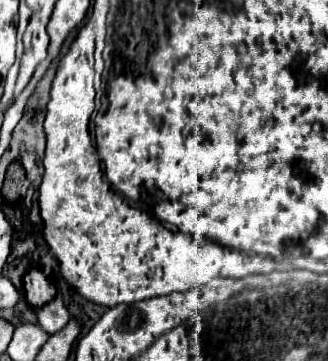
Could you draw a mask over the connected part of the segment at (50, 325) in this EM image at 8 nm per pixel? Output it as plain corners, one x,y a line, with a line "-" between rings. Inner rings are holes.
60,296
54,298
52,302
48,302
46,306
42,306
36,314
38,314
38,324
40,324
40,328
42,328
48,336
52,336
52,334
56,334
58,330
62,330
64,324
68,324
68,320
70,320
70,314
68,314
68,310
66,310
66,306
64,306
64,302
62,302

